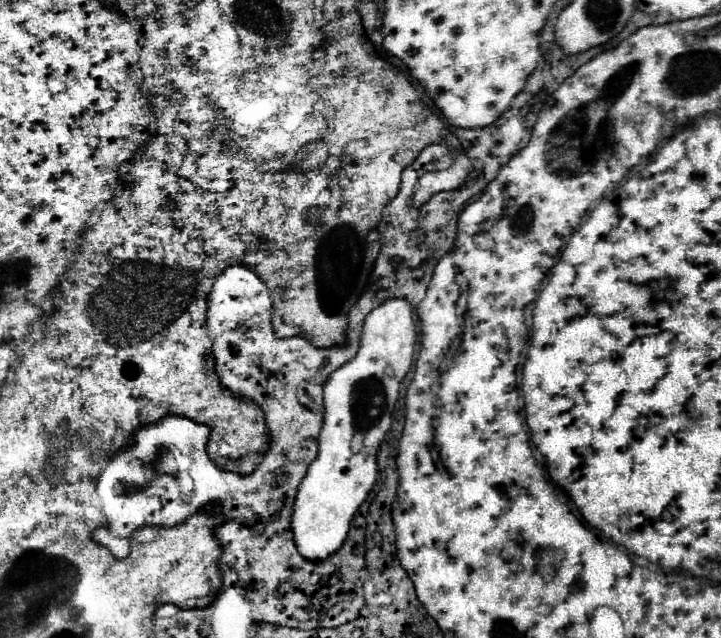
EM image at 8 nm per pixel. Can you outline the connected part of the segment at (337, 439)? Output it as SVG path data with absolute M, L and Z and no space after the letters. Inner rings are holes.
M404 298L386 300L366 316L356 358L330 374L324 386L324 426L318 438L318 456L298 488L292 512L294 544L302 558L320 562L344 544L356 510L376 482L376 450L390 430L398 386L412 364L414 344L412 306ZM356 434L362 436L360 452L352 448Z

